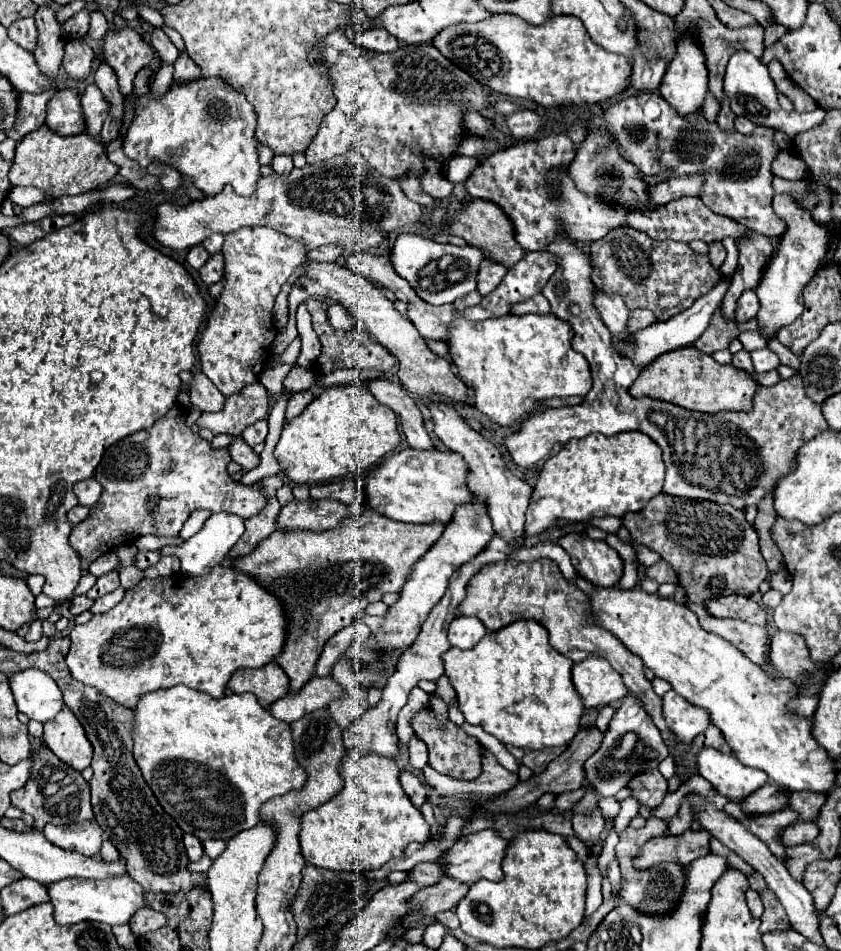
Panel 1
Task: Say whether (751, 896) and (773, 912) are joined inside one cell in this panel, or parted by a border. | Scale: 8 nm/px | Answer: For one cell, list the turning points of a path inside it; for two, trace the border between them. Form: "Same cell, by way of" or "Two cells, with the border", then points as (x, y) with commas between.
Two cells, with the border (759, 919), (762, 917), (762, 914), (764, 913), (764, 905), (760, 893)

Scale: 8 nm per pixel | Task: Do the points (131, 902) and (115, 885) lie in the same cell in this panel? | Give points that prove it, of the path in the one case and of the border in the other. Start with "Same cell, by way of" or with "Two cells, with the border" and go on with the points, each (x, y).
Same cell, by way of (126, 891)

